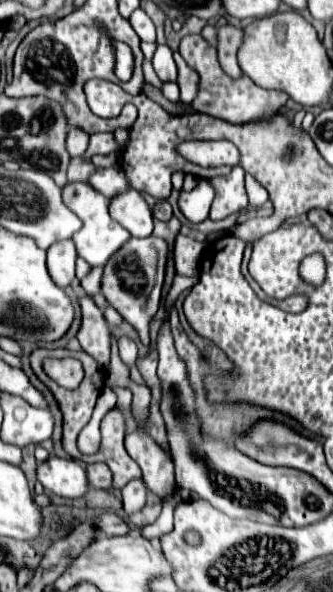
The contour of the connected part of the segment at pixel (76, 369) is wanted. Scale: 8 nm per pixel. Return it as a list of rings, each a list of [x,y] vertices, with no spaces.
[[[44,359],[42,369],[64,389],[76,389],[82,381],[82,363],[78,359]]]

